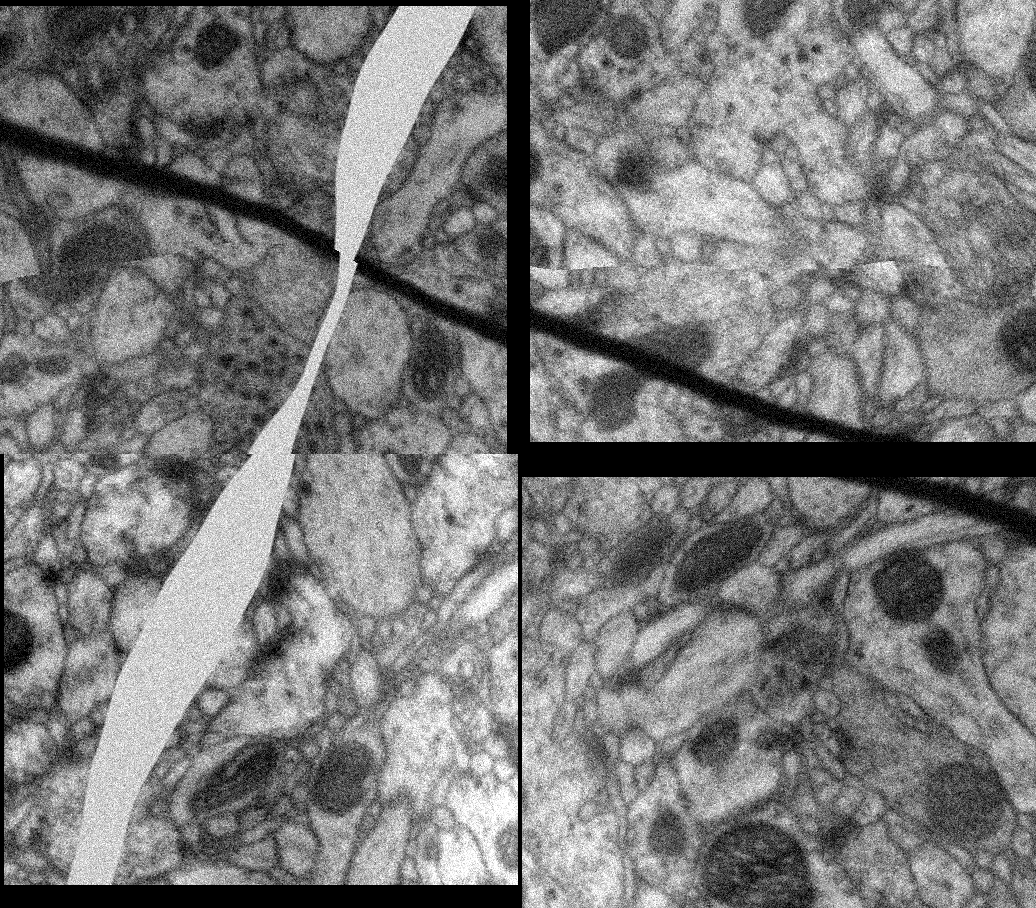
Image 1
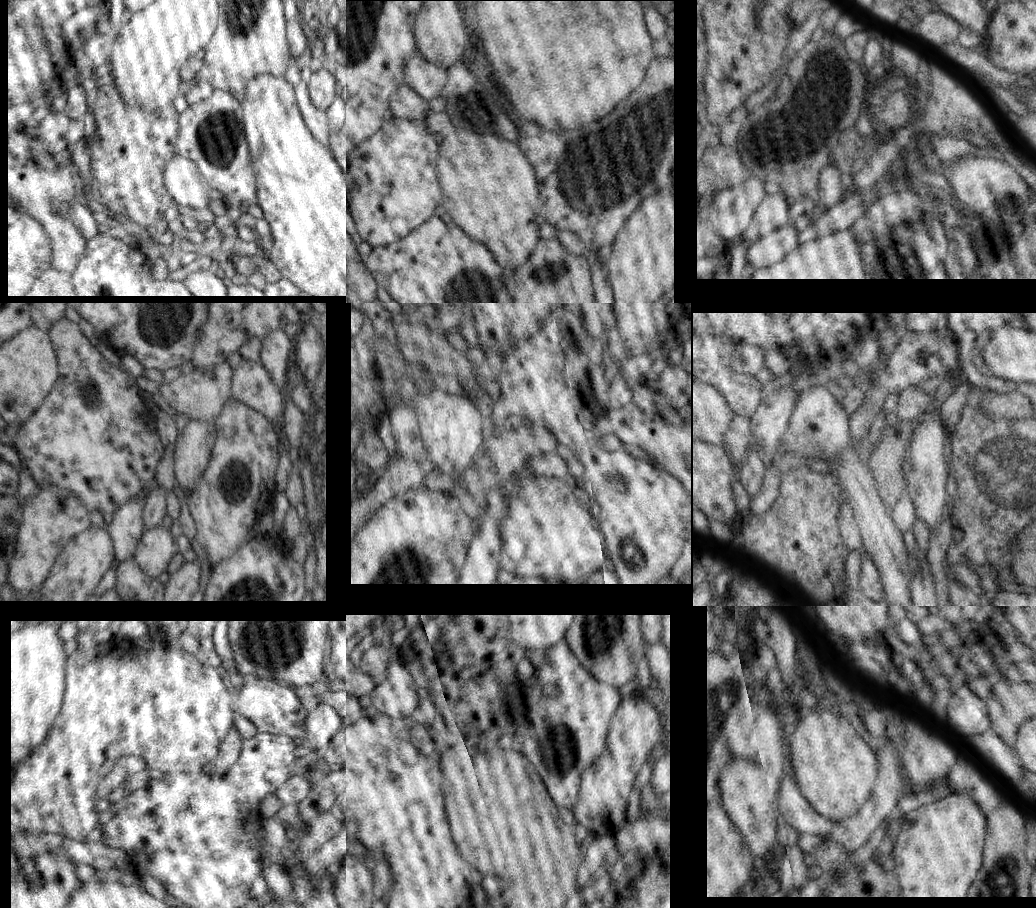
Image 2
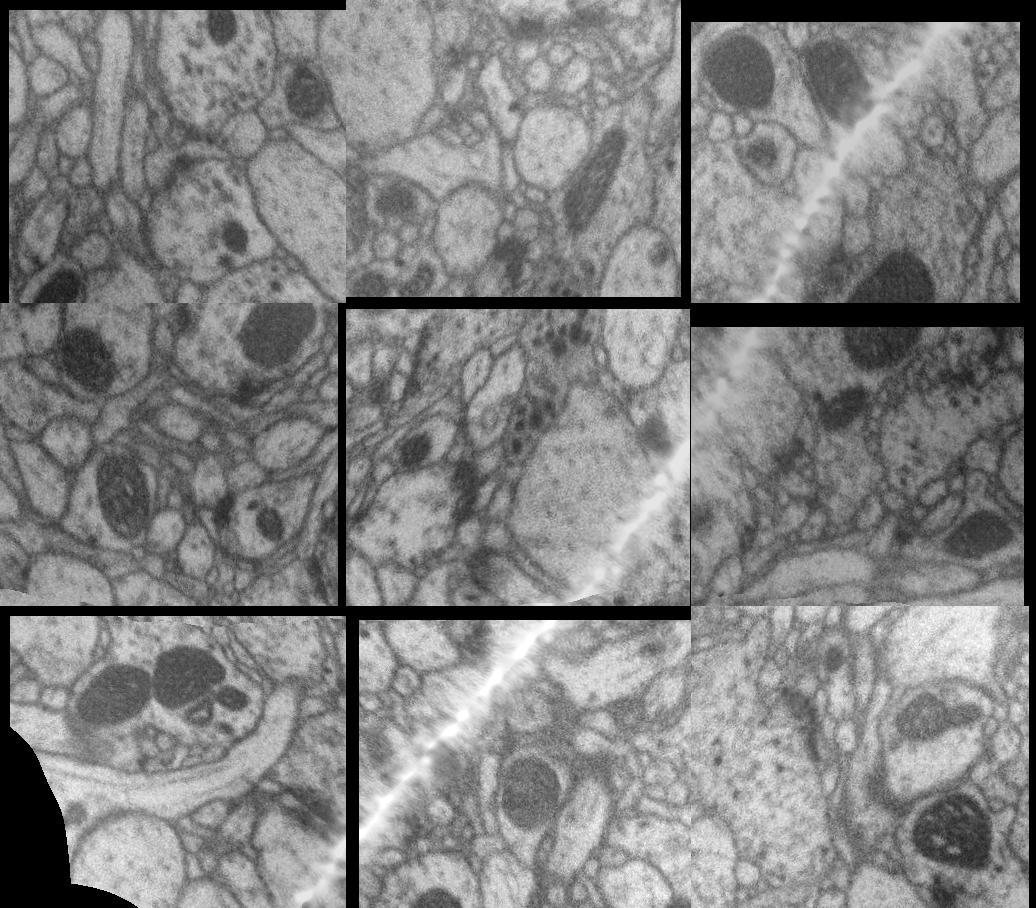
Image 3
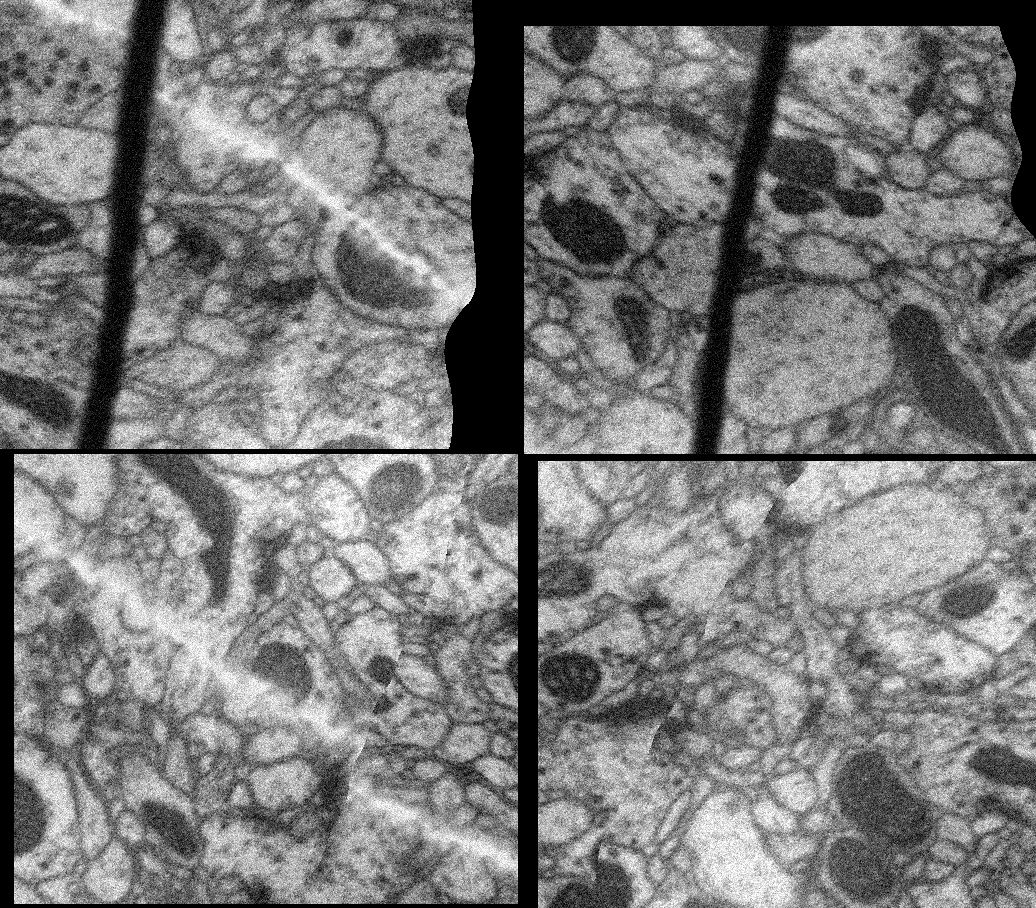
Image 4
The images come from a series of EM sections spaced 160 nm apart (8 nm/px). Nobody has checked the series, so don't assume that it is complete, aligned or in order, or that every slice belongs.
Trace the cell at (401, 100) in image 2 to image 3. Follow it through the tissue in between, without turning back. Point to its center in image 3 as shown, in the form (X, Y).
(243, 135)

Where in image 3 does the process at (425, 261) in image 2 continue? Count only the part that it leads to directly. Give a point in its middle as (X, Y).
(253, 319)

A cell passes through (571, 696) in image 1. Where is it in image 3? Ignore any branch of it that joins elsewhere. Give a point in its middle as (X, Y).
(782, 614)

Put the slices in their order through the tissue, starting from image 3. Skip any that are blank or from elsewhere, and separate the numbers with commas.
3, 1, 4, 2

